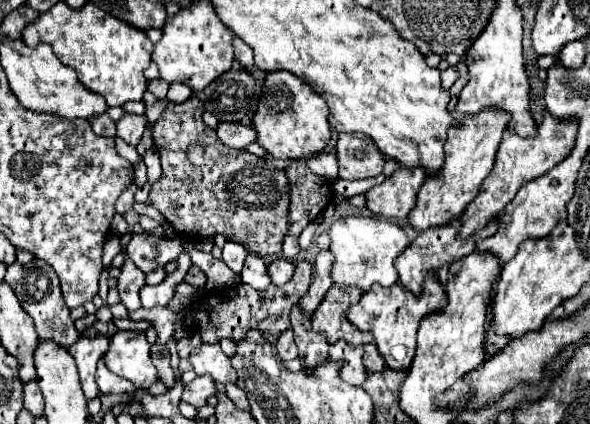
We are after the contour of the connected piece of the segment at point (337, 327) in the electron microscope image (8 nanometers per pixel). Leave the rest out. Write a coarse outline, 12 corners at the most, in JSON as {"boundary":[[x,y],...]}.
{"boundary":[[332,285],[312,315],[312,329],[330,345],[372,343],[370,333],[354,329],[346,309],[362,293]]}

